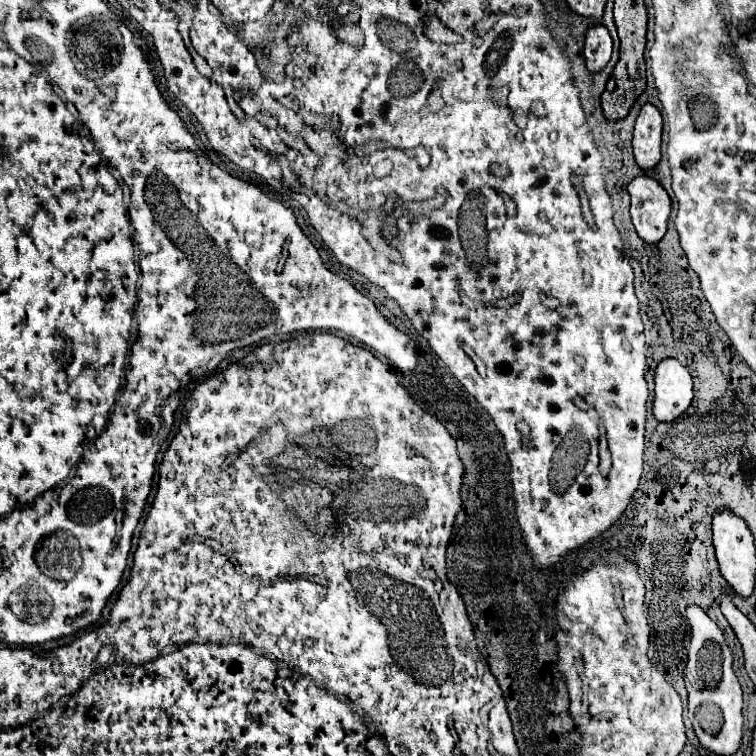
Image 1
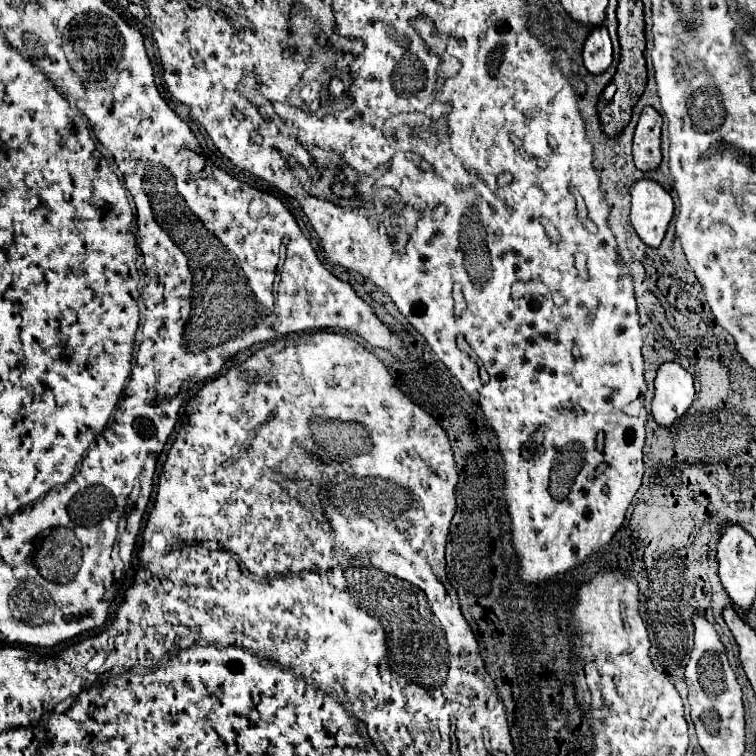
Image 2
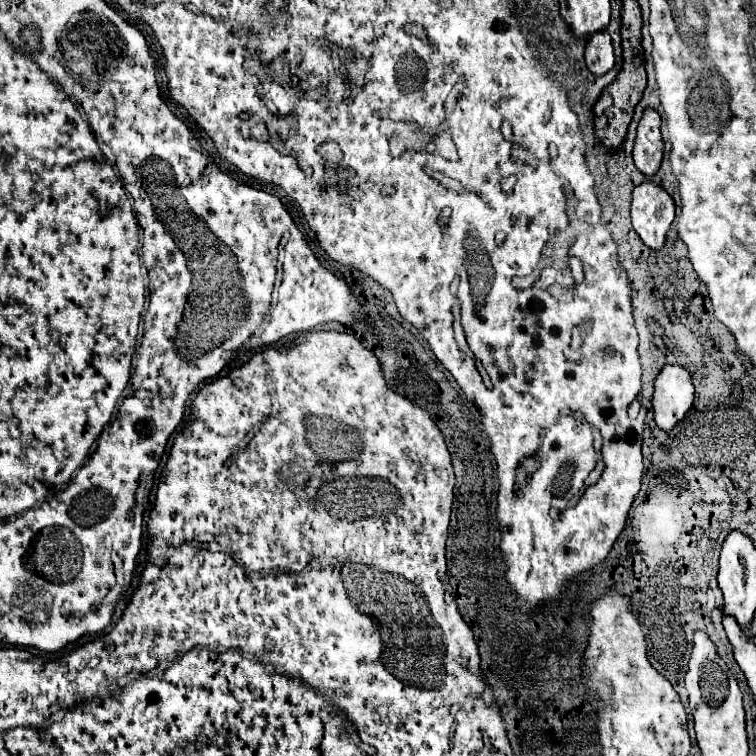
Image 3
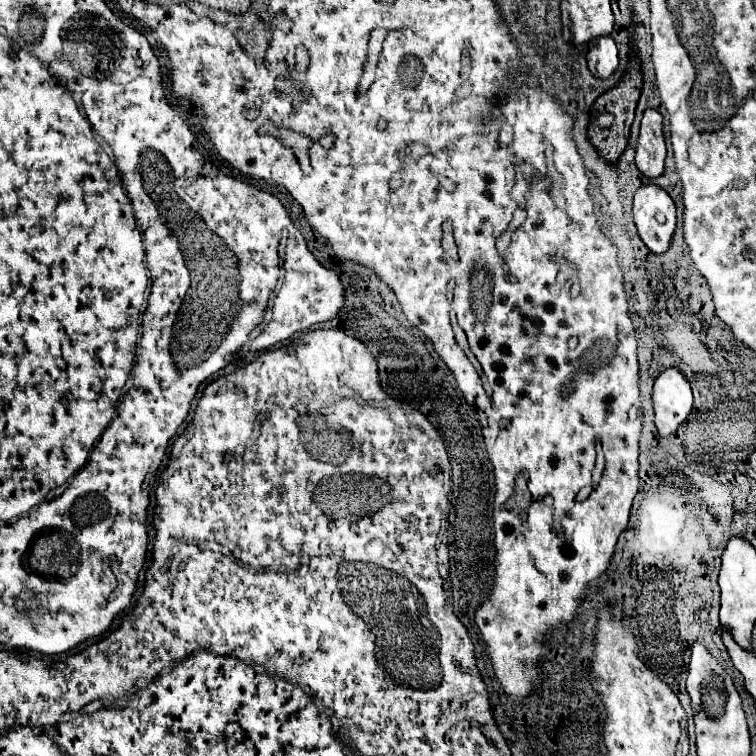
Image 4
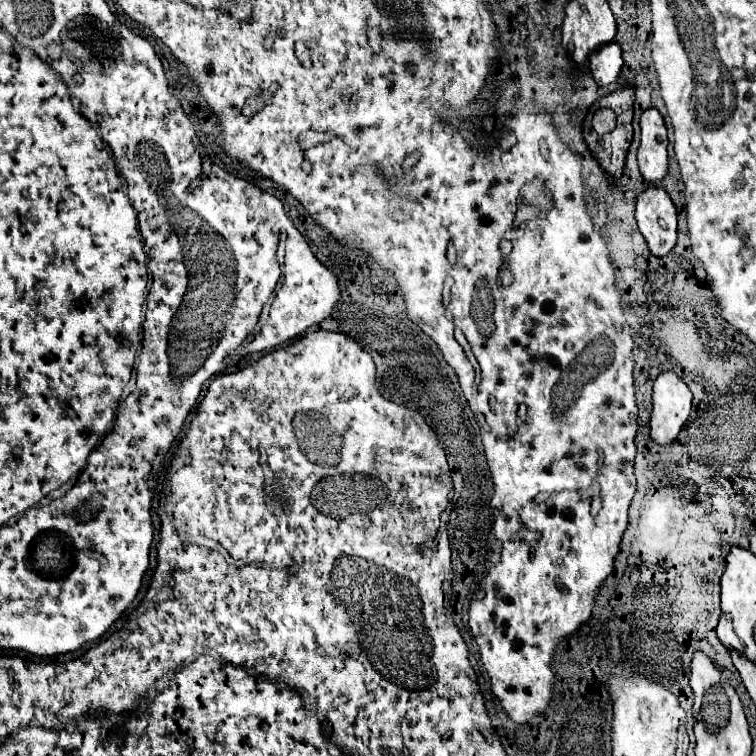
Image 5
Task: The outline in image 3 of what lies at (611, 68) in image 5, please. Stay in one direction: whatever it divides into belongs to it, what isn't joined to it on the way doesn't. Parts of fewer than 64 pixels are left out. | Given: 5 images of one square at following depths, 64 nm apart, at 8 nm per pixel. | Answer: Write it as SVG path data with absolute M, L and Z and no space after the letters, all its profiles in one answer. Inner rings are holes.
M606 30L596 32L596 34L590 36L590 40L586 42L584 58L586 58L588 70L596 76L606 74L614 66L614 60L616 60L614 58L614 48L612 48L610 34Z

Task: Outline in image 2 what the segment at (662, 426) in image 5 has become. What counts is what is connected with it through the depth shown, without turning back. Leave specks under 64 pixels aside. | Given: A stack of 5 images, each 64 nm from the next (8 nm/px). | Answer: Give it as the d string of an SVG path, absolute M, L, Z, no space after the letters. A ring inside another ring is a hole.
M664 362L656 376L652 416L660 426L672 426L692 404L694 380L678 362Z

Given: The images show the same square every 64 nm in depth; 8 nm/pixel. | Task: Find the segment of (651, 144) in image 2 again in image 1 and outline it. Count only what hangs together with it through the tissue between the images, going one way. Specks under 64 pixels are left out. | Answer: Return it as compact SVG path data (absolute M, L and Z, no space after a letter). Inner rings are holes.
M644 104L634 124L632 148L636 164L642 170L650 170L660 162L660 136L662 136L662 116L652 104Z

